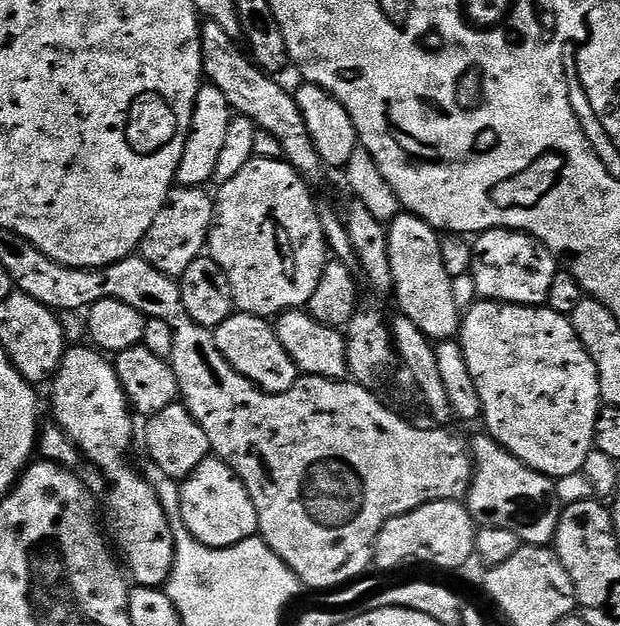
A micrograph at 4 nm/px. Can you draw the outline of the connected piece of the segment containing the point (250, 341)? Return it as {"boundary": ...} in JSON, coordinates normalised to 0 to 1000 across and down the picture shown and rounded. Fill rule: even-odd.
{"boundary":[[[379,498],[344,529],[344,537],[348,556],[355,556],[361,575],[368,575],[368,581],[382,597],[398,604],[418,623],[426,623],[431,629],[461,629],[481,615],[481,585],[458,550],[452,550],[447,526],[431,510],[418,508],[413,502]]]}

